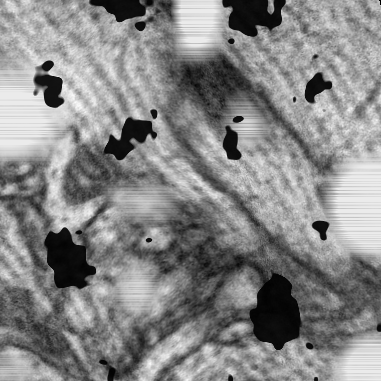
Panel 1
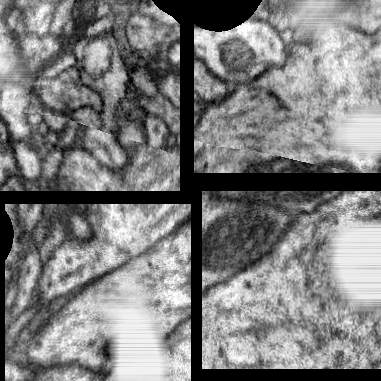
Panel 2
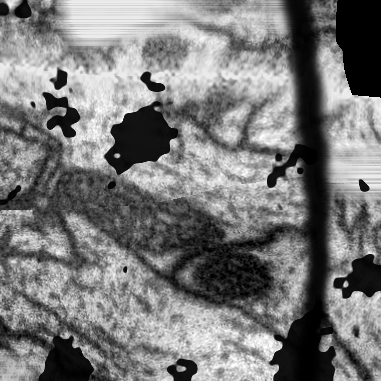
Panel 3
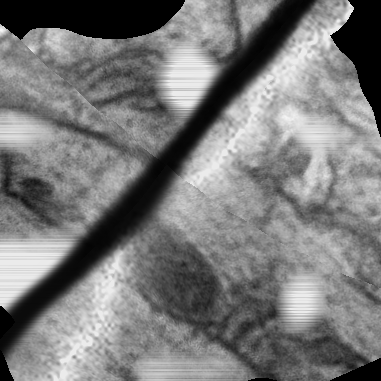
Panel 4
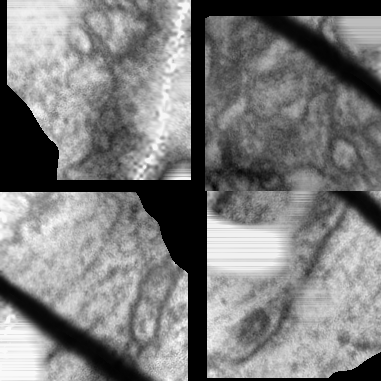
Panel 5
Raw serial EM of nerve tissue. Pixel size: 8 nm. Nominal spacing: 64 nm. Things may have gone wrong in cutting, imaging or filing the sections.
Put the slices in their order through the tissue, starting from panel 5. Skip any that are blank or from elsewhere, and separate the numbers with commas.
5, 1, 2, 4, 3

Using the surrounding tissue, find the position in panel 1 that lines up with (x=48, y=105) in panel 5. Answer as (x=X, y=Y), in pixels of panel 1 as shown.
(x=289, y=375)

